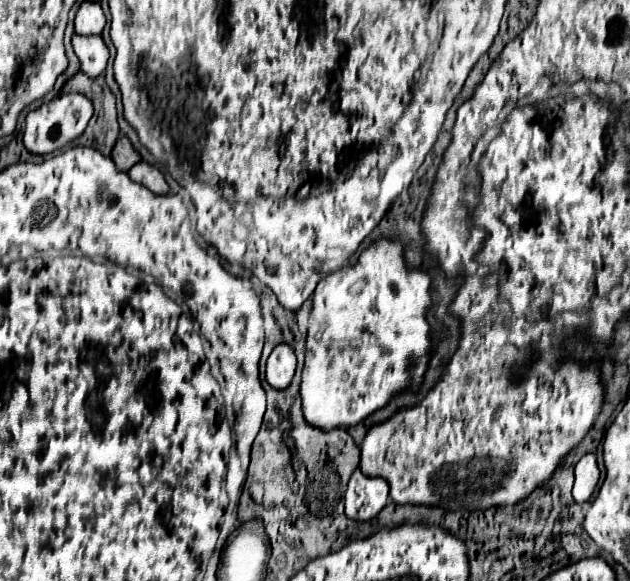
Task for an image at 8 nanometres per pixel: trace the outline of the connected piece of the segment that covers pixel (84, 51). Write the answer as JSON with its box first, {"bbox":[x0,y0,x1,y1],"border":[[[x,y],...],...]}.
{"bbox":[72,35,110,79],"border":[[[74,35],[72,45],[74,45],[74,53],[80,59],[80,69],[84,75],[88,75],[90,79],[96,79],[98,75],[104,73],[110,53],[108,53],[108,47],[104,45],[102,37]]]}

